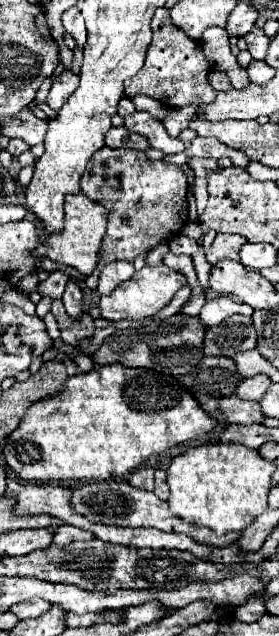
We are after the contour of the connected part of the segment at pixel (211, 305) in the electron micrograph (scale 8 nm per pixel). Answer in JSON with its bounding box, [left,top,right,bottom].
[200,296,254,328]

